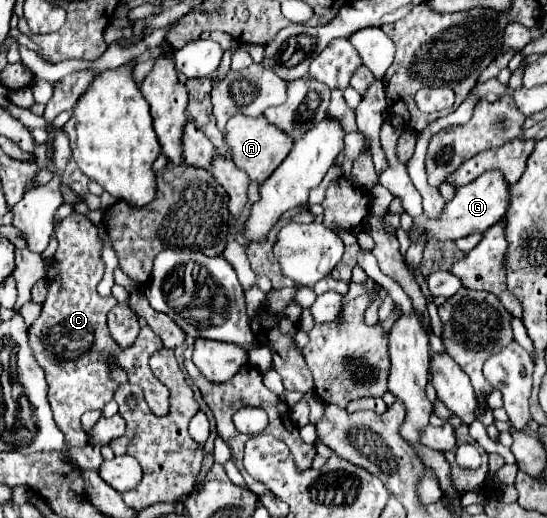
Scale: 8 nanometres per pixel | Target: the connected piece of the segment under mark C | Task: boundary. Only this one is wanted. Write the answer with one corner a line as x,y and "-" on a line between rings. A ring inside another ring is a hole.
73,212
55,224
55,238
59,246
53,256
53,264
47,270
49,292
41,316
29,328
29,346
33,348
37,362
45,368
49,404
59,430
65,432
69,446
81,446
87,444
87,434
81,430
79,418
87,410
101,410
109,400
113,400
115,390
119,388
119,384
111,378
113,364
107,362
109,356
115,358
115,366
127,372
127,380
131,384
139,384
143,388
153,414
165,416
169,412
169,390
153,376
147,364
149,356
163,348
161,338
157,338
149,326
143,326
135,342
127,348
121,348
109,334
107,314
117,300
113,296
103,298
97,294
97,284
105,270
97,226
83,214

